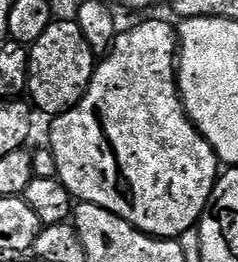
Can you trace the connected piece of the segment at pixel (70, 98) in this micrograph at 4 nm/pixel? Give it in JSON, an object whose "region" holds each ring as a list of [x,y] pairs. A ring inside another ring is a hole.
{"region":[[[57,18],[28,47],[28,90],[27,98],[37,112],[55,117],[74,109],[86,93],[93,73],[96,72],[98,57],[90,49],[82,29],[71,18]]]}

